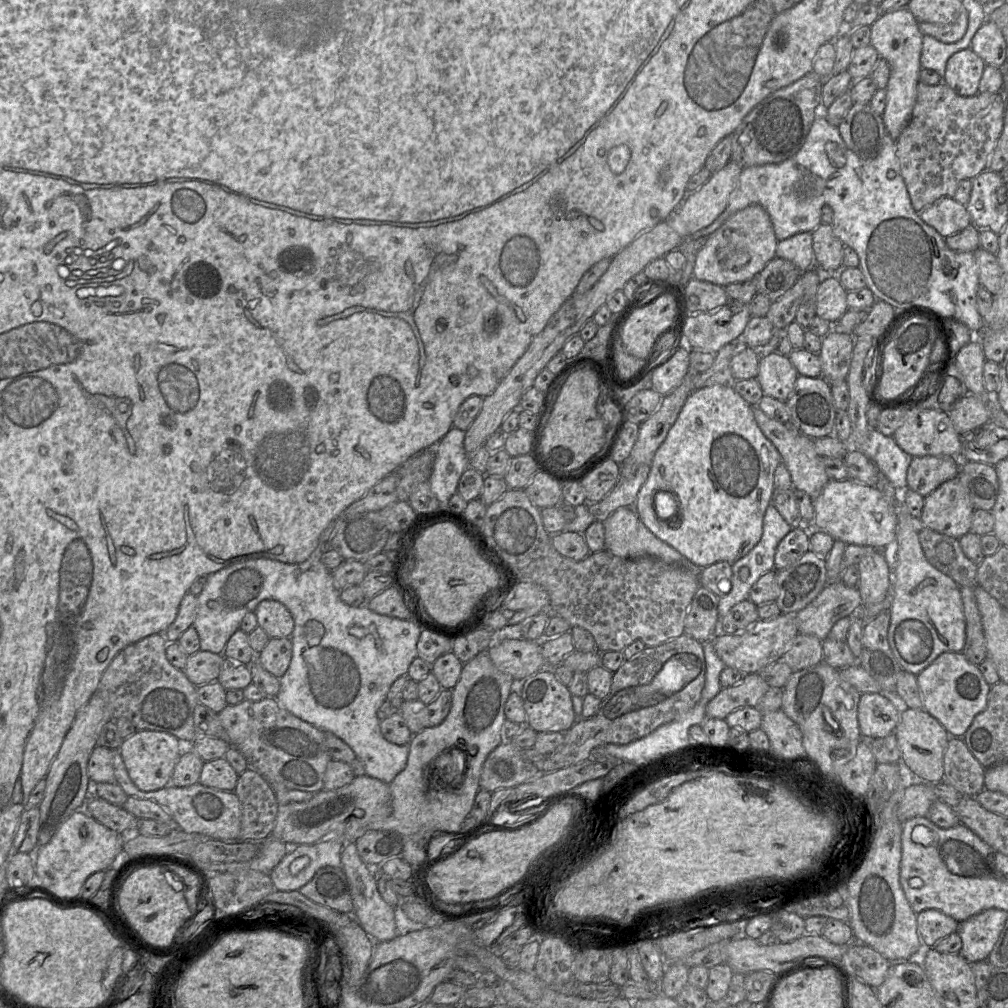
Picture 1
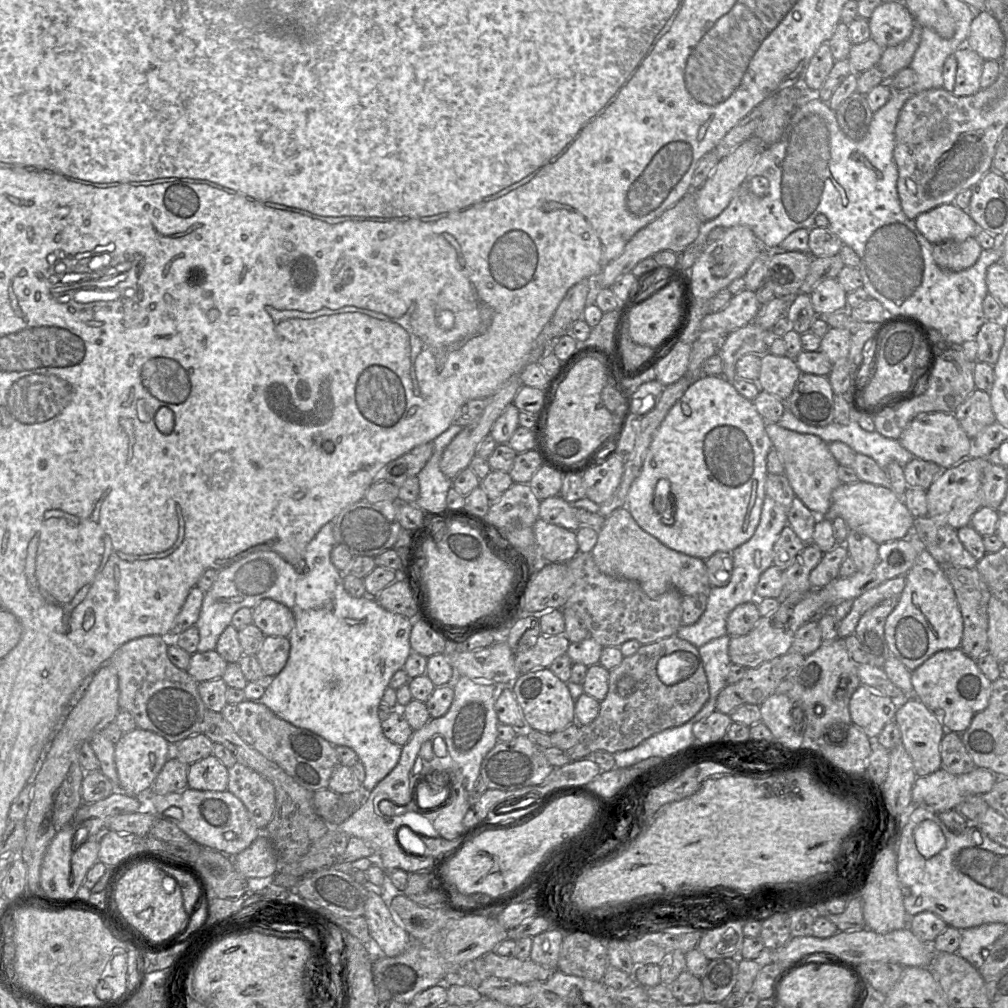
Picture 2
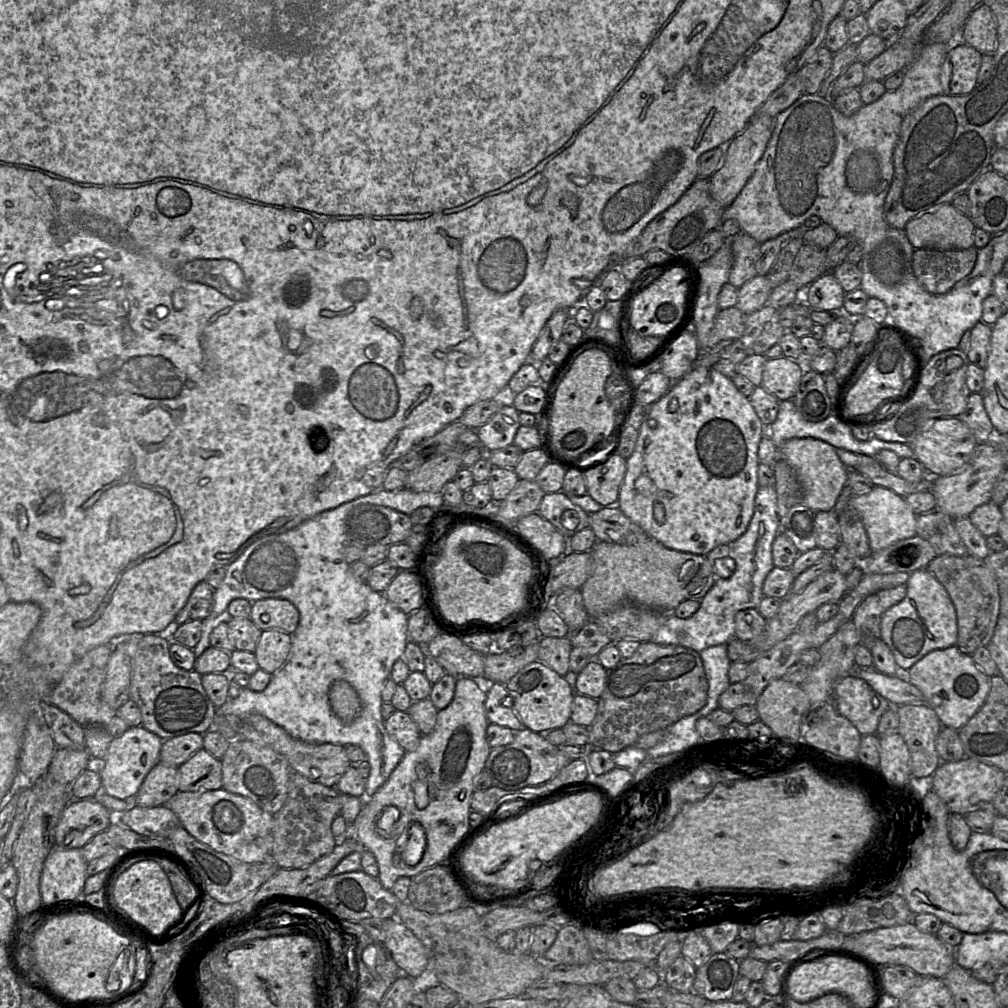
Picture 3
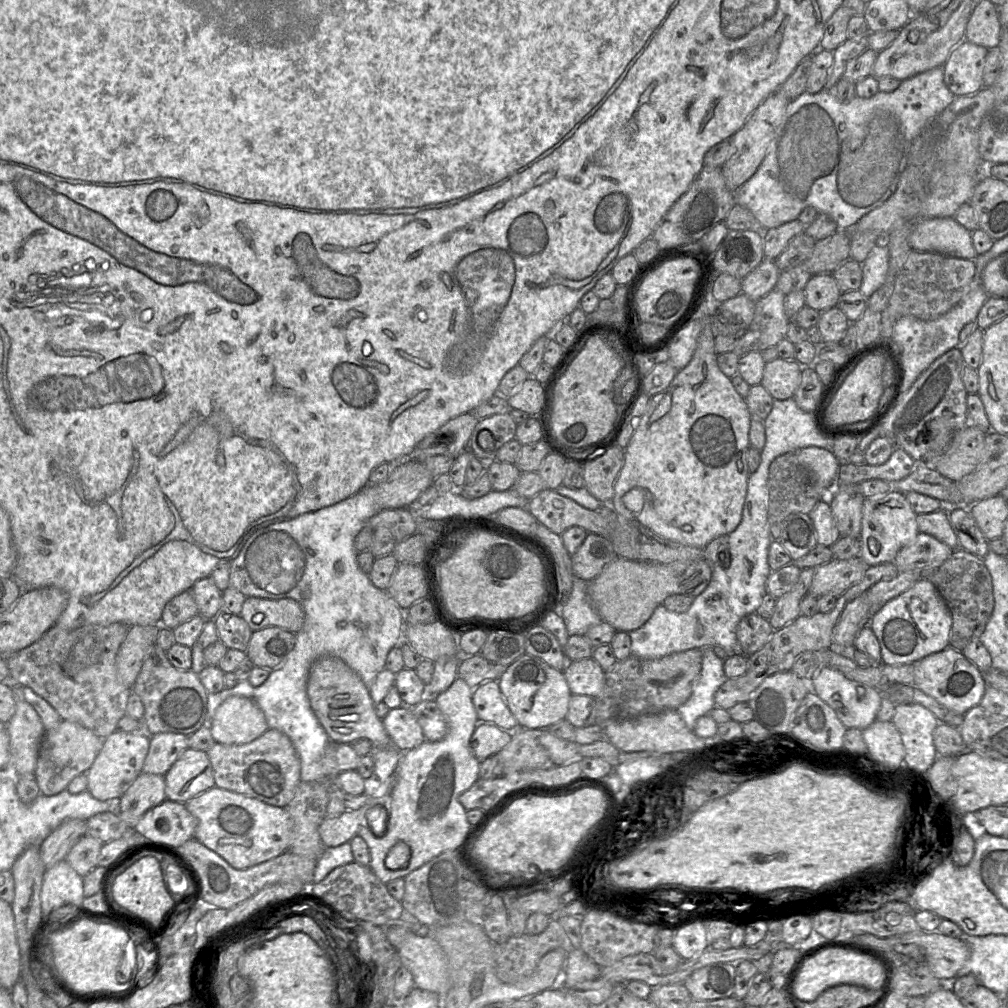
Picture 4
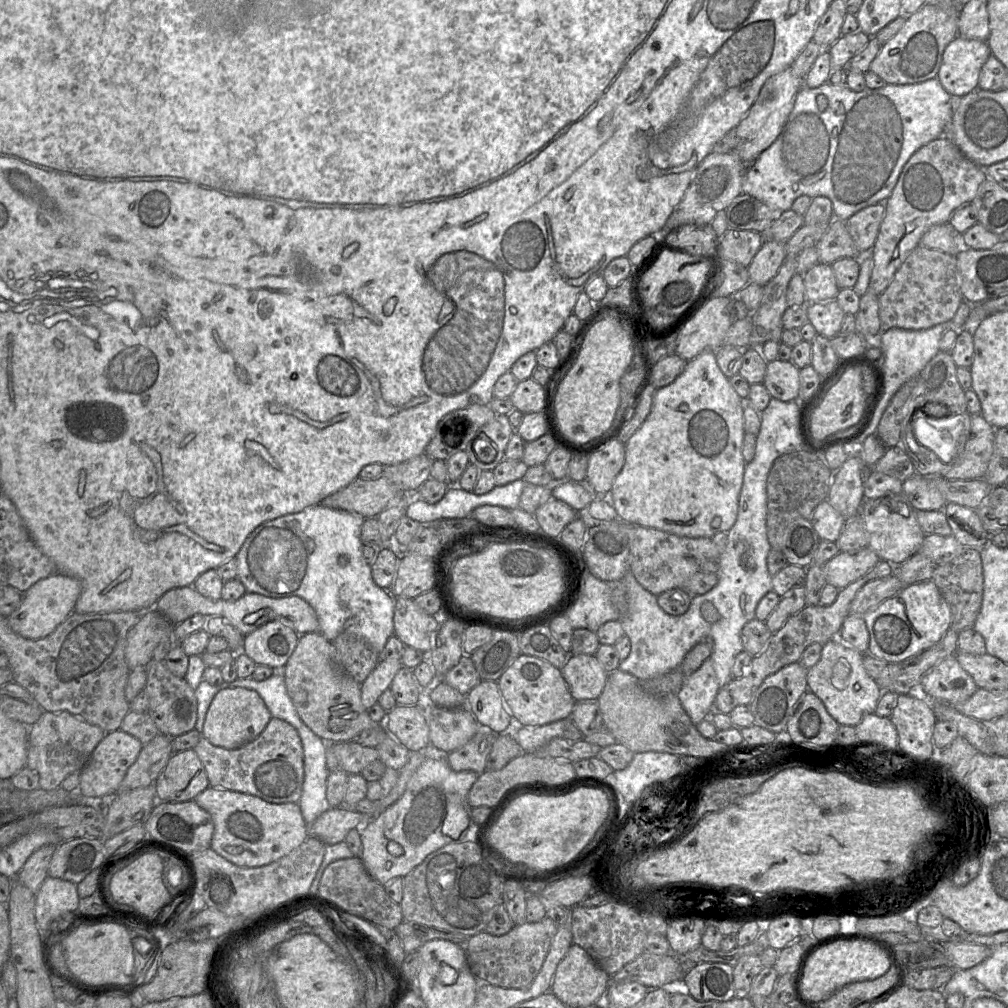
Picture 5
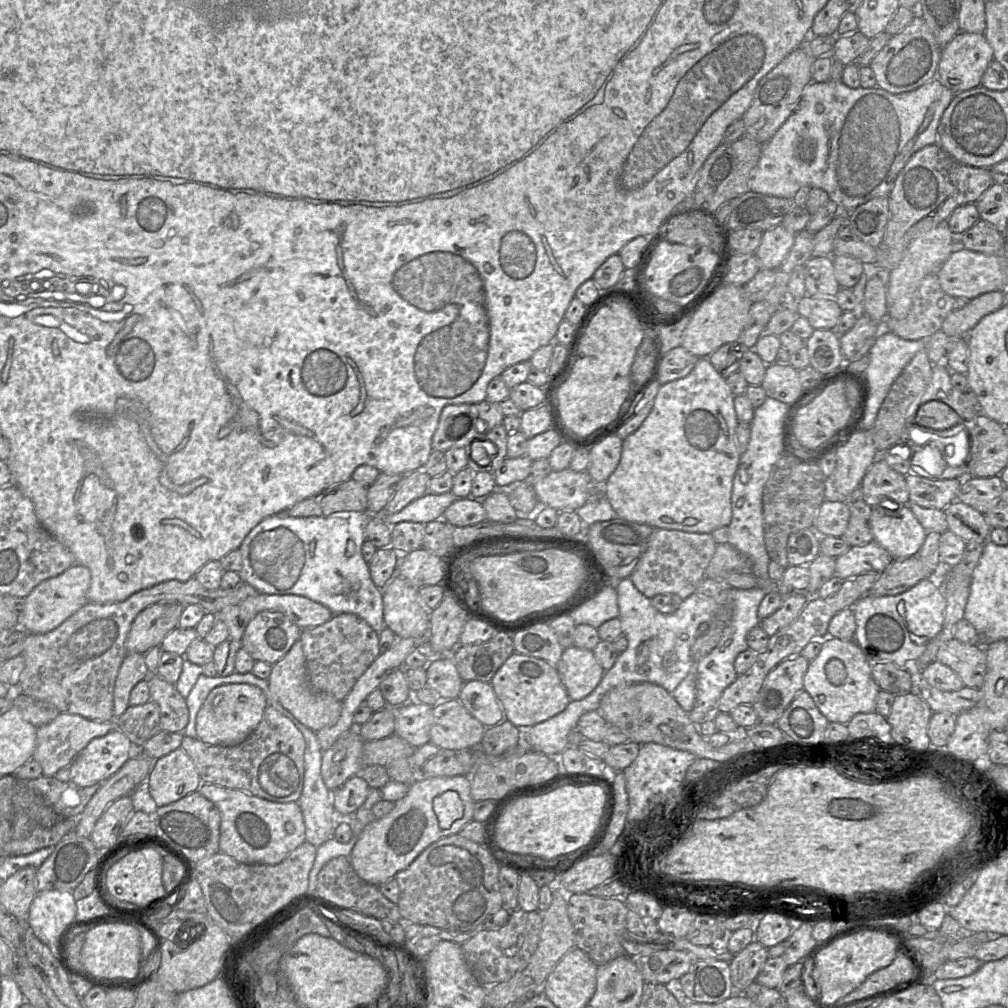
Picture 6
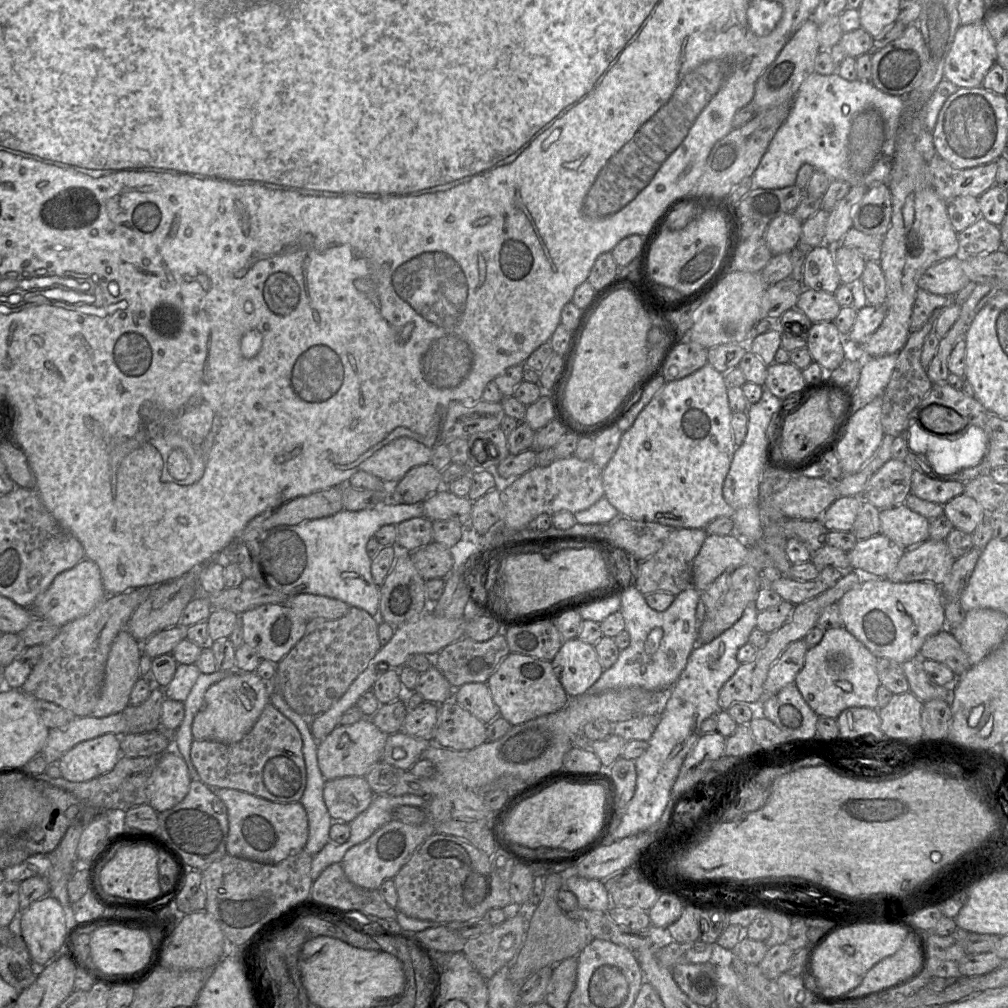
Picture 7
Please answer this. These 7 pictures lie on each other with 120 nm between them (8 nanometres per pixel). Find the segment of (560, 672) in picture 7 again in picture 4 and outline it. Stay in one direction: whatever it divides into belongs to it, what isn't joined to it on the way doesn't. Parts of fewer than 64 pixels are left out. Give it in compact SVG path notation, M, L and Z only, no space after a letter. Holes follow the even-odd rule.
M591 657L568 661L563 674L572 695L596 698L602 691L605 671Z

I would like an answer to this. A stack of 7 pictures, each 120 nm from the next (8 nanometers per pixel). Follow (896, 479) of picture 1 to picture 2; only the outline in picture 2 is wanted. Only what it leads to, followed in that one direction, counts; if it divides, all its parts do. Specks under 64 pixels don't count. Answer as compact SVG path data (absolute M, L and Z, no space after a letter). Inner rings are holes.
M786 408L777 424L785 429L792 430L801 434L818 436L828 444L831 442L843 442L856 453L863 454L872 458L882 469L884 469L891 461L896 461L902 467L904 467L910 460L914 458L914 456L908 450L906 450L898 440L886 438L879 434L877 431L865 431L859 425L856 419L851 420L845 425L833 422L824 427L814 427L807 425L797 419L794 414L788 408Z

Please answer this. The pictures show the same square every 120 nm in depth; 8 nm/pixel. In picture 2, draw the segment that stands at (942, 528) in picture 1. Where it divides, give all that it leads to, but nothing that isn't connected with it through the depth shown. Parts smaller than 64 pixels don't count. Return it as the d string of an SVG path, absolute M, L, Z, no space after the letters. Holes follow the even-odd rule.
M982 458L962 460L953 467L943 470L926 491L927 516L937 524L959 529L970 525L974 513L981 505L981 480L983 469L990 462Z

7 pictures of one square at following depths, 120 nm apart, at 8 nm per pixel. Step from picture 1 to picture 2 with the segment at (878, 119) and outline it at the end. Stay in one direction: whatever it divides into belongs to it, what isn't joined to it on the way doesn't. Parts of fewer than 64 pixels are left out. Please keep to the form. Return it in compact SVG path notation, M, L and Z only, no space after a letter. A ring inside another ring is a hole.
M858 91L841 103L835 115L843 133L853 141L862 140L866 136L873 118L866 95Z

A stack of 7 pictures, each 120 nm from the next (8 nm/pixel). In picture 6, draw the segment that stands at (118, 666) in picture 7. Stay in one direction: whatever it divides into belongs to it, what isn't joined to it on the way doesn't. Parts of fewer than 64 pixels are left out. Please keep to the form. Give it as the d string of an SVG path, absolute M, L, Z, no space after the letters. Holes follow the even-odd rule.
M127 653L119 669L114 687L113 717L118 719L130 706L129 699L132 689L149 677L144 655Z

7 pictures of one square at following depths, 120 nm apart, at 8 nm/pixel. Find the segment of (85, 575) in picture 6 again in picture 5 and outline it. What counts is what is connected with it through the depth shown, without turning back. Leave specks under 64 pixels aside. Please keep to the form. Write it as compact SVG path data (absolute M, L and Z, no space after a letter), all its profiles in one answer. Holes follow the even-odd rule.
M53 573L37 581L22 595L20 606L7 617L10 628L32 640L44 638L55 631L73 611L82 590L81 582L72 576Z

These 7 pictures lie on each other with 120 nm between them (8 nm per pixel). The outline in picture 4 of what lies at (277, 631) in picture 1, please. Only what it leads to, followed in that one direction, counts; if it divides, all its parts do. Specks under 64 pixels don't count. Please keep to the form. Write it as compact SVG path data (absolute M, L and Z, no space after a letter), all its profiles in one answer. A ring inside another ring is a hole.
M246 597L240 616L252 631L277 626L295 635L301 630L305 621L302 606L292 598L273 600Z

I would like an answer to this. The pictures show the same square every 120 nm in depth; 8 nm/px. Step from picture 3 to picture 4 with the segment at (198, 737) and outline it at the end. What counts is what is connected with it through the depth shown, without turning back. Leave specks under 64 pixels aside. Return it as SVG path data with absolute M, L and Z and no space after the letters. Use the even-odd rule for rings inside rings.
M158 733L151 736L142 773L165 775L187 748L189 748L189 736L187 735Z

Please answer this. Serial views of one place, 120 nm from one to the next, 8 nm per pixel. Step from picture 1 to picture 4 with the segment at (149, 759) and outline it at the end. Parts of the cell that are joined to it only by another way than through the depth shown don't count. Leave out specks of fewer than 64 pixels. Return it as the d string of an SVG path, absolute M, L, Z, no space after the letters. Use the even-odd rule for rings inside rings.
M115 731L103 739L103 746L87 772L87 792L102 802L115 802L124 795L132 783L142 774L149 751L150 737L146 732L124 733Z

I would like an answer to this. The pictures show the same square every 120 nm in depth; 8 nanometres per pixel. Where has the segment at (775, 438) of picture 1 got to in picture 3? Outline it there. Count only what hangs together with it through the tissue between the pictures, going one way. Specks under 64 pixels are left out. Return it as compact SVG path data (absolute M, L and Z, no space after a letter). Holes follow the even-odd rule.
M792 438L779 448L779 458L784 459L793 469L803 491L803 503L813 512L831 511L847 483L848 468L839 459L836 448L815 438Z

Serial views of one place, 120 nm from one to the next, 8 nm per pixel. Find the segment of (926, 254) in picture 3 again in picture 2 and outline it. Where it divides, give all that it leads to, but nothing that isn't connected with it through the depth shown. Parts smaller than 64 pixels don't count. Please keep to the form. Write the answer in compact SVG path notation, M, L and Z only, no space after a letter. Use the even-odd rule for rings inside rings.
M976 236L965 241L945 241L933 244L933 258L936 264L943 270L959 272L973 266L982 248L977 242Z

